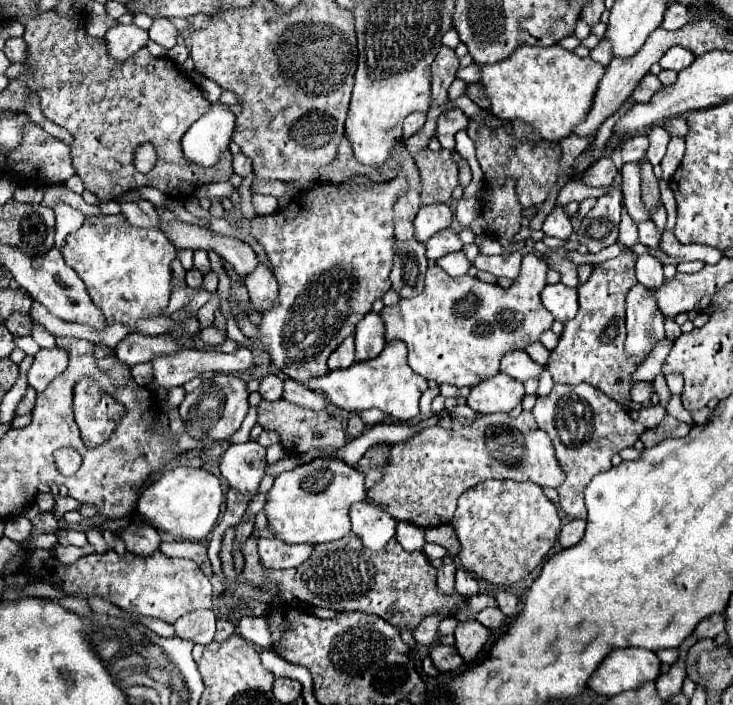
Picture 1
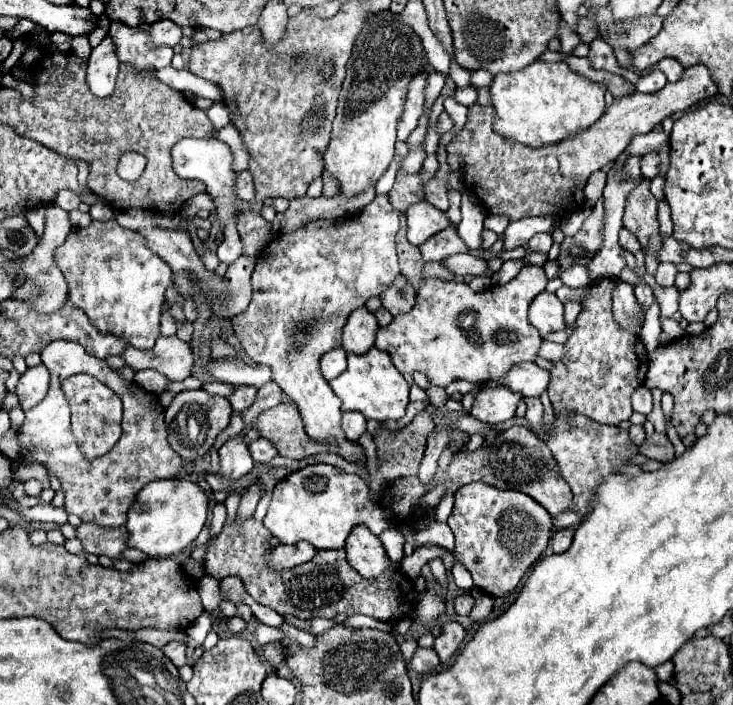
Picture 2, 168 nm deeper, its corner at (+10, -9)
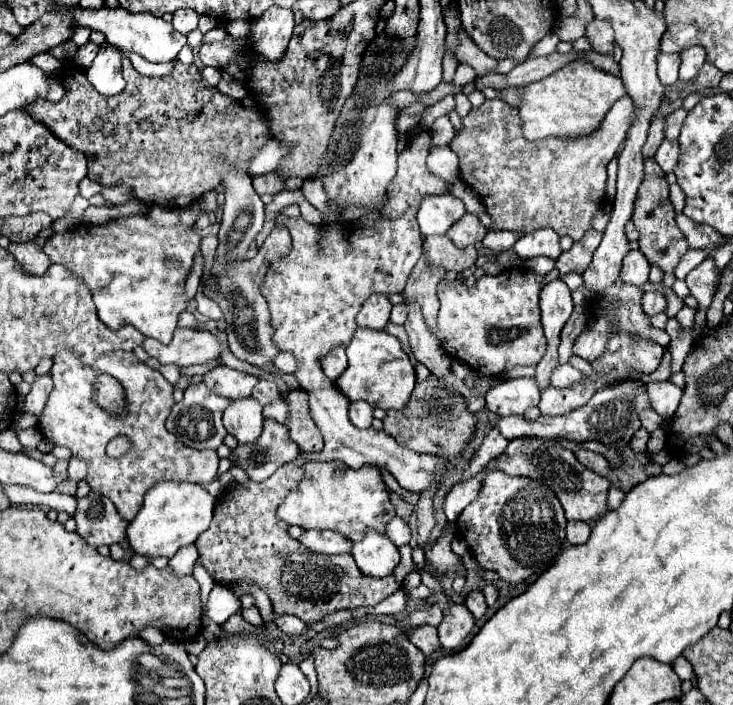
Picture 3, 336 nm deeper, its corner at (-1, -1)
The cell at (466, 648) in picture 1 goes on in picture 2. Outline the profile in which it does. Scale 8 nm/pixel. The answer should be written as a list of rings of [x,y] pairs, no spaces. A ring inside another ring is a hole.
[[[456,621],[444,623],[442,633],[434,639],[434,651],[438,653],[438,657],[440,657],[442,663],[450,663],[452,657],[456,655],[456,651],[460,649],[462,641],[464,641],[464,629],[462,629],[462,625],[456,623]]]

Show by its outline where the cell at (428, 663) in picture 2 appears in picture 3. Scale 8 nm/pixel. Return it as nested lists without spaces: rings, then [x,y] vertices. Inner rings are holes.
[[[421,625],[421,627],[417,627],[417,629],[409,635],[409,639],[411,639],[411,643],[413,643],[415,647],[419,647],[419,649],[425,653],[425,657],[429,657],[433,651],[441,649],[437,629],[431,627],[431,625]]]

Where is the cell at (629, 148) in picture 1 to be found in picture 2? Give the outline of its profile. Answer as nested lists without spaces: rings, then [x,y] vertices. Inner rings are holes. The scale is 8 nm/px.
[[[654,129],[654,131],[646,133],[646,135],[634,137],[632,143],[628,145],[626,153],[628,155],[646,155],[646,153],[658,151],[664,145],[668,145],[668,135],[662,129]]]

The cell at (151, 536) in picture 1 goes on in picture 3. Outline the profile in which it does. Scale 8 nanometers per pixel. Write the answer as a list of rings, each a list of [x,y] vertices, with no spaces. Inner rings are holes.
[[[89,493],[77,501],[77,533],[93,547],[121,543],[129,521],[121,519],[115,505],[101,495]]]

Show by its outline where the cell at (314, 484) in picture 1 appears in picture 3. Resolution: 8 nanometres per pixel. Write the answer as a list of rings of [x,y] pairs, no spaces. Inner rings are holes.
[[[313,461],[305,465],[305,477],[297,489],[279,505],[277,517],[287,525],[297,525],[301,529],[329,529],[341,533],[349,541],[359,541],[363,539],[365,527],[385,533],[385,525],[395,517],[395,507],[377,467],[363,465],[361,469],[351,469],[339,461]]]

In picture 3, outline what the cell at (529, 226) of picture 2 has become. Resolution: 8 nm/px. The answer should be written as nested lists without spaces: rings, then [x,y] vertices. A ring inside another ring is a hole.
[[[489,231],[485,237],[483,237],[483,247],[487,249],[501,249],[501,251],[507,251],[513,247],[513,243],[519,239],[519,233],[513,233],[513,231]]]

